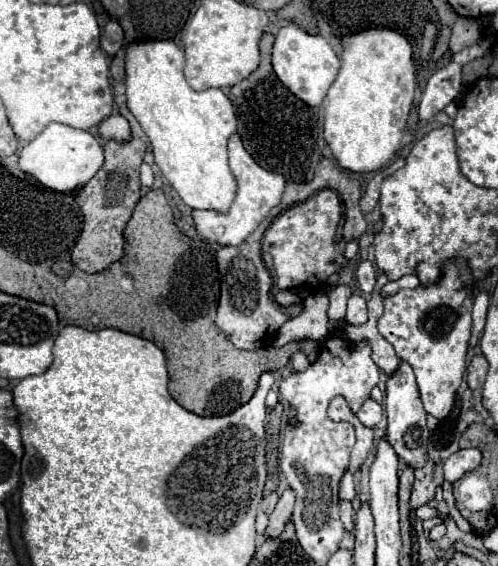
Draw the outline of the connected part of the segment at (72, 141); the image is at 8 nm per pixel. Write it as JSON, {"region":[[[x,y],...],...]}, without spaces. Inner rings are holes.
{"region":[[[49,123],[45,131],[27,143],[19,153],[19,167],[53,191],[81,189],[103,165],[103,145],[91,131],[75,129],[63,123]]]}

